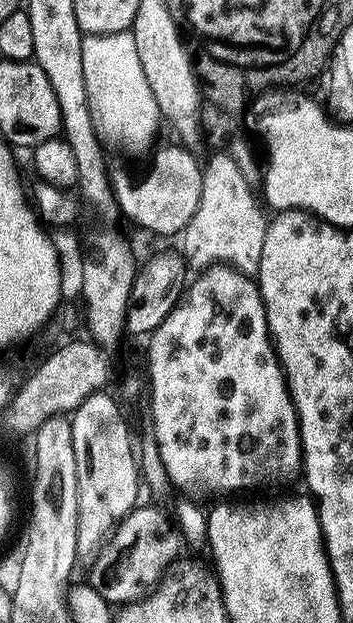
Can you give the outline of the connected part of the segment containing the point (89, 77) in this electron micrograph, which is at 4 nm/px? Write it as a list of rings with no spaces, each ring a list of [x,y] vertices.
[[[132,30],[110,35],[85,35],[81,41],[81,60],[87,101],[99,138],[133,155],[148,152],[154,146],[157,122],[160,124],[163,118],[140,65]]]

